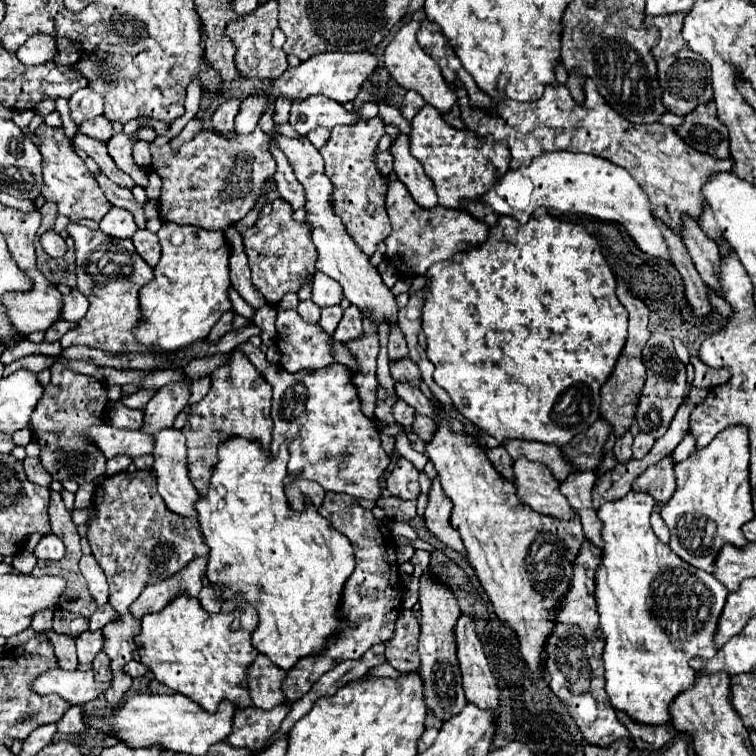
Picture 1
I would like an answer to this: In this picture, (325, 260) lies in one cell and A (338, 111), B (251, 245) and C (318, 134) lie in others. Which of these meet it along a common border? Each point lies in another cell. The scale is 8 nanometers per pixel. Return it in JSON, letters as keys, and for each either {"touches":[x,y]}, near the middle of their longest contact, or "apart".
{"A":{"touches":[296,130]},"B":{"touches":[314,244]},"C":{"touches":[312,143]}}

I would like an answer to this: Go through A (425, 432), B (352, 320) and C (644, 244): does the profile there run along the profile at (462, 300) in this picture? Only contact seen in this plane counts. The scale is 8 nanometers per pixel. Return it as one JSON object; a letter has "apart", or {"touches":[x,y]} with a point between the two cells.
{"A":"apart","B":"apart","C":{"touches":[529,216]}}

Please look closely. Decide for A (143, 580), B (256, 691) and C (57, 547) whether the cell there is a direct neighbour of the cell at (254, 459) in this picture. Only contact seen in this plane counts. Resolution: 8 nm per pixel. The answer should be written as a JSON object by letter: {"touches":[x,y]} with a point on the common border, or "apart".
{"A":{"touches":[202,536]},"B":{"touches":[273,661]},"C":"apart"}

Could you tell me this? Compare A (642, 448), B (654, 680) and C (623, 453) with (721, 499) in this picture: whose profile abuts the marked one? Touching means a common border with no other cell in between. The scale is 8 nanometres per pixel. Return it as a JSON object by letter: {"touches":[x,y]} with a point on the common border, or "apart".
{"A":"apart","B":{"touches":[686,561]},"C":"apart"}

